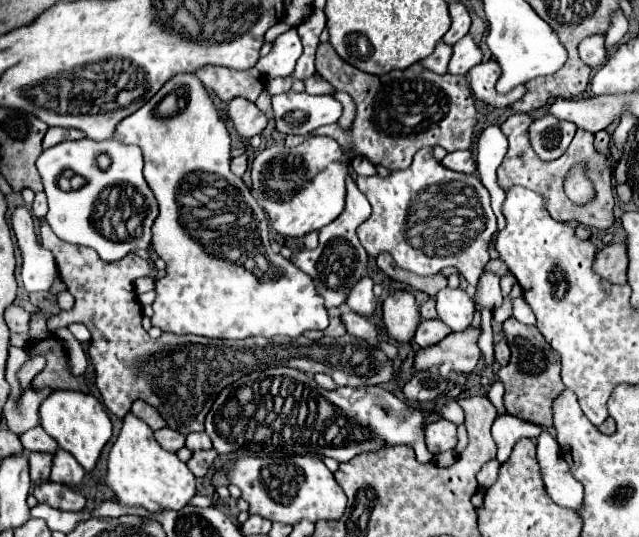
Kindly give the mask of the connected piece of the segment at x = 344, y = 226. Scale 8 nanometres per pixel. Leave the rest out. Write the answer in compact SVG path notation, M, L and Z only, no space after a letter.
M347 177L347 203L343 213L327 225L327 229L319 231L319 247L309 251L309 249L299 249L295 253L295 259L291 259L301 271L305 271L313 283L317 293L325 299L325 307L341 307L347 301L347 293L351 291L351 285L359 283L367 275L367 251L361 247L355 229L359 227L361 221L365 221L371 215L371 205L365 199L365 195L357 189L355 181Z

